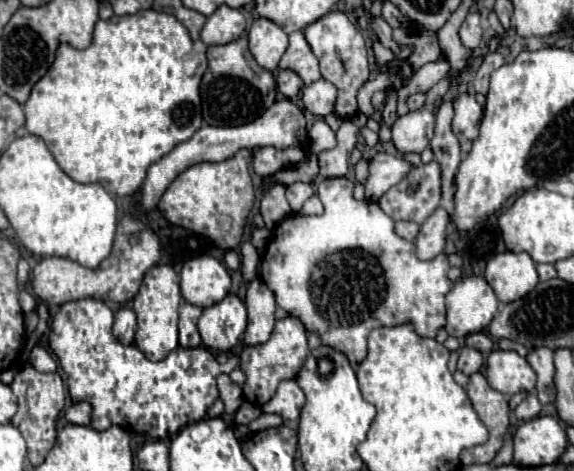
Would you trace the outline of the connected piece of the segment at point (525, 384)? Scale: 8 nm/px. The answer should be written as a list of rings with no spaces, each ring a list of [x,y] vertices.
[[[494,349],[486,359],[486,379],[492,389],[514,395],[536,387],[536,373],[516,351]]]

